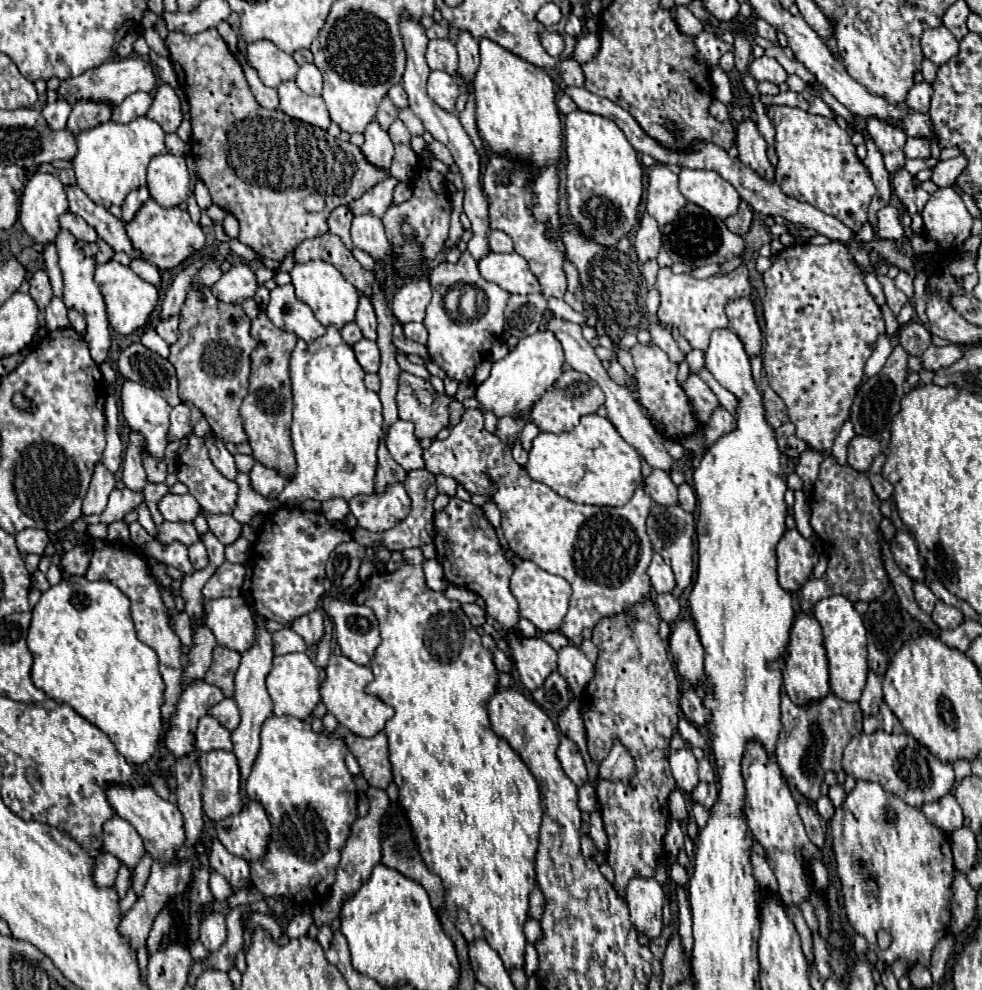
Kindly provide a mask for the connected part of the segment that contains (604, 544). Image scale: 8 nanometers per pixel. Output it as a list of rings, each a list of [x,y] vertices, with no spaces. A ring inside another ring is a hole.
[[[466,409],[460,423],[444,441],[432,441],[430,449],[424,451],[424,463],[432,475],[452,477],[470,495],[490,493],[488,485],[492,483],[490,499],[502,513],[504,539],[510,549],[522,559],[530,559],[542,569],[562,575],[572,585],[570,607],[560,633],[574,645],[590,639],[592,627],[602,617],[622,613],[650,593],[646,569],[652,559],[652,545],[646,533],[646,517],[652,499],[642,487],[636,487],[634,497],[622,507],[572,503],[544,483],[532,481],[526,469],[514,461],[512,449],[484,429],[484,415],[478,409]]]

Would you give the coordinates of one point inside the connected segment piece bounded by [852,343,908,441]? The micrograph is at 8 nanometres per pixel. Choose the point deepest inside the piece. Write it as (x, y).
(877, 403)

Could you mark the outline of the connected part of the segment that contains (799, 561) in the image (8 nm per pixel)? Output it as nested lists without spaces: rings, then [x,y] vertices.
[[[788,529],[778,543],[778,583],[788,593],[796,593],[812,575],[812,543],[798,529]]]

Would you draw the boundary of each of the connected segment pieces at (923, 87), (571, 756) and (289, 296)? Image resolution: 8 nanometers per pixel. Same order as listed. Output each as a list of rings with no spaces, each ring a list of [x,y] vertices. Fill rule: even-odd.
[[[922,81],[918,85],[914,85],[906,97],[908,107],[912,107],[912,111],[928,111],[930,109],[930,97],[932,97],[932,87]]]
[[[560,737],[560,747],[558,747],[558,759],[562,763],[564,773],[580,787],[588,781],[588,773],[586,773],[586,765],[584,759],[580,755],[580,749],[576,747],[576,743],[568,737]]]
[[[292,283],[284,287],[276,285],[270,291],[270,303],[266,313],[276,327],[294,333],[306,343],[314,343],[326,331],[326,327],[316,321],[312,309],[304,301],[296,299]]]

